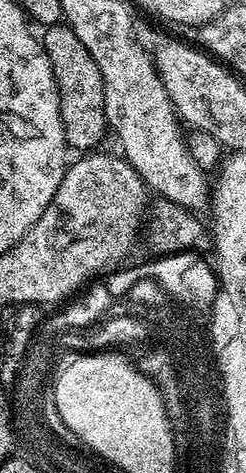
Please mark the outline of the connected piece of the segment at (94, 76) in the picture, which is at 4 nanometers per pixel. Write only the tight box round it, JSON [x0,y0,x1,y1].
[41,24,108,152]

